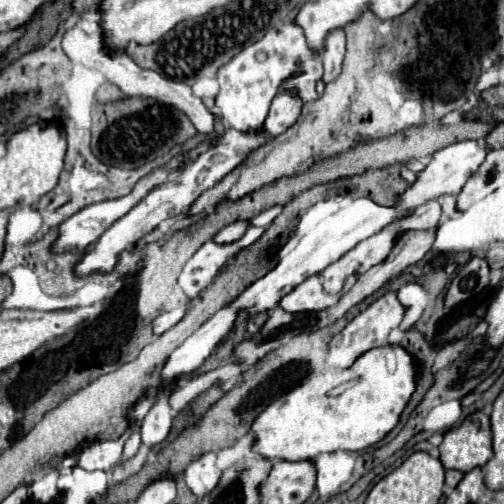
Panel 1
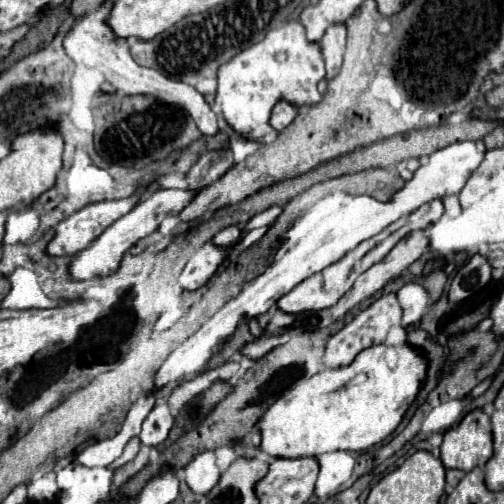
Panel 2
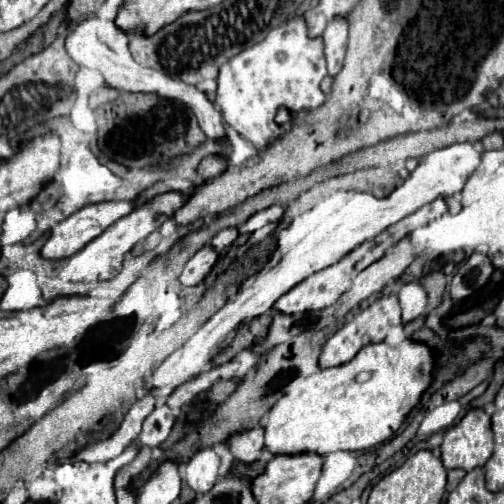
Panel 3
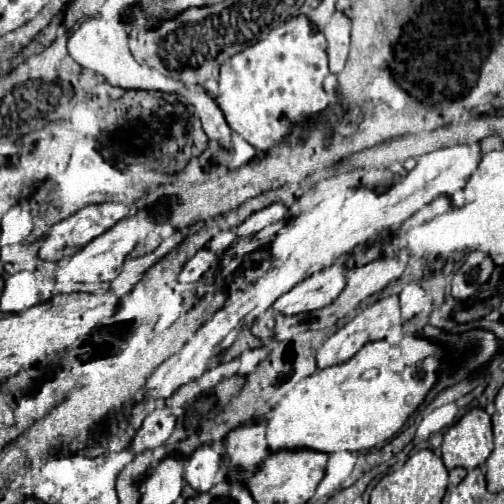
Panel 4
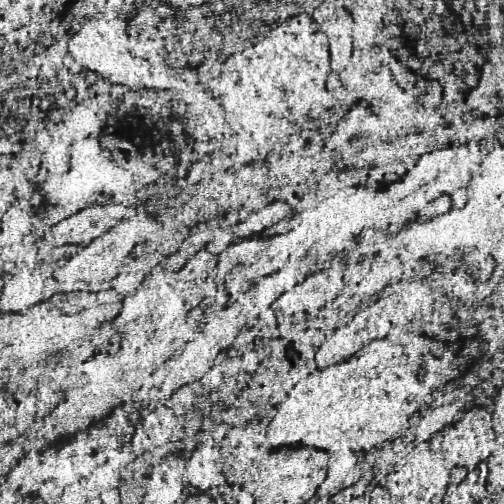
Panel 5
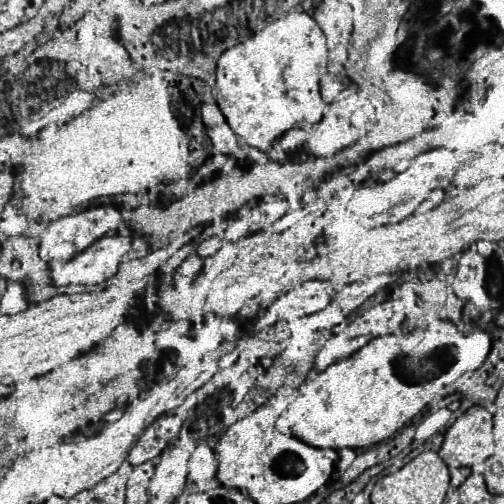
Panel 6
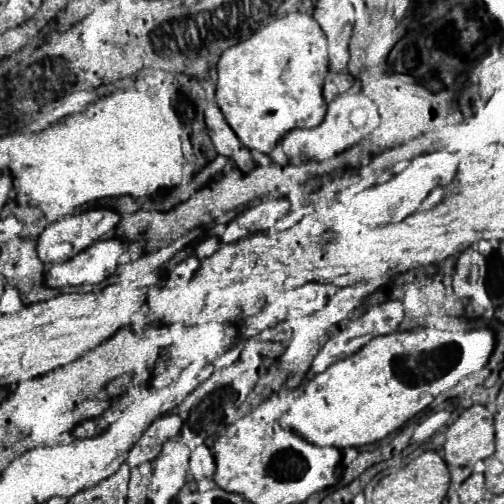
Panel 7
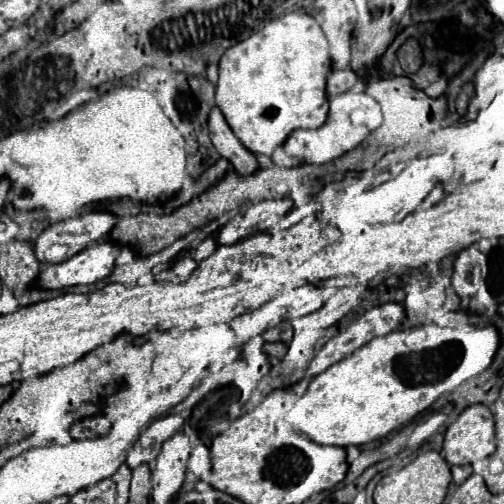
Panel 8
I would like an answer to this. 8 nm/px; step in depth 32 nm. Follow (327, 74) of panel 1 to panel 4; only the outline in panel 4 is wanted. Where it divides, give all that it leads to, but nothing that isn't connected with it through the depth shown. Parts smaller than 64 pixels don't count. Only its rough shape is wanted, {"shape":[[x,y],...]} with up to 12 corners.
{"shape":[[334,12],[320,34],[326,38],[328,70],[344,68],[350,20]]}

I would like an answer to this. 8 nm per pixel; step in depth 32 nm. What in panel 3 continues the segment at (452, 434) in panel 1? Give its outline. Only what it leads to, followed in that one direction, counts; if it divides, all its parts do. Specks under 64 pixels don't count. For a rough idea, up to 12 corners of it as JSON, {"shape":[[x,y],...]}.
{"shape":[[474,408],[444,432],[446,468],[486,464],[494,450],[491,417]]}

